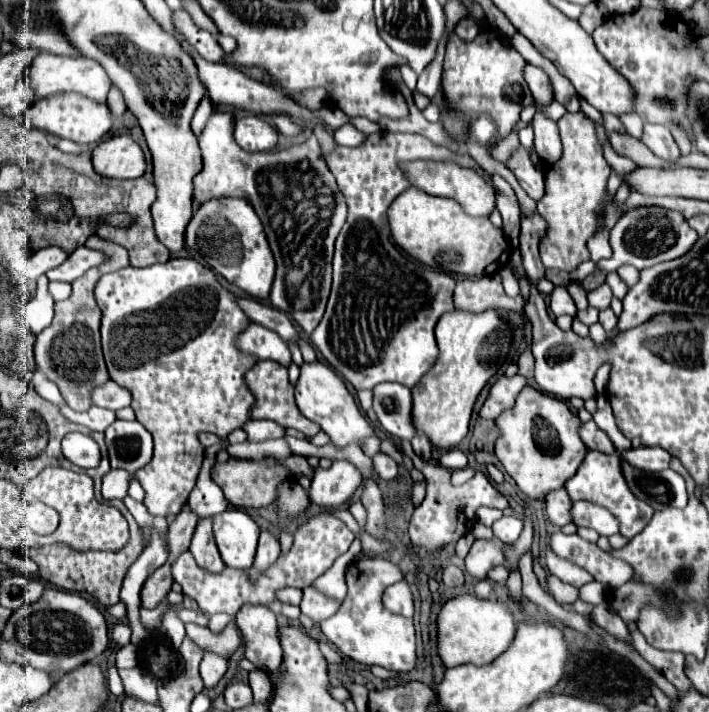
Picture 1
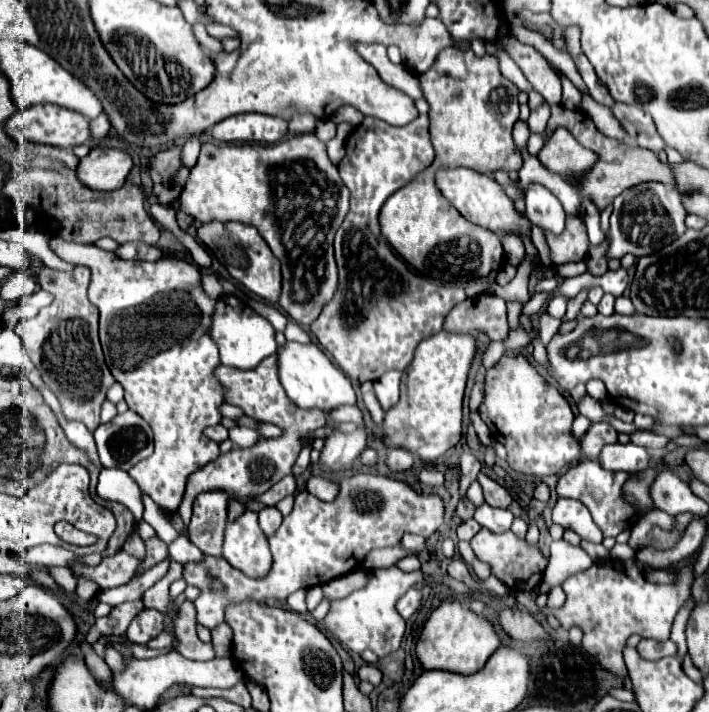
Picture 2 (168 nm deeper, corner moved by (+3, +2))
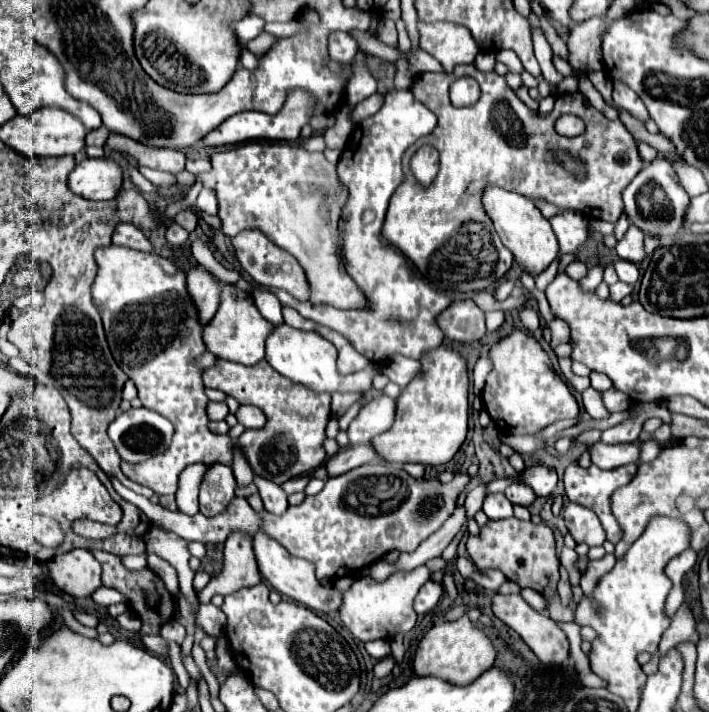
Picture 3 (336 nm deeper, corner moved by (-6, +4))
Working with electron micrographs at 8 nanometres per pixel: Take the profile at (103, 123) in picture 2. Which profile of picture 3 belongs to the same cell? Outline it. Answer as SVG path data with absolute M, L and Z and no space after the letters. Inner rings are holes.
M101 125L101 127L93 129L93 131L89 131L85 141L87 141L87 145L97 145L97 147L103 147L103 145L105 145L105 141L107 141L107 137L109 137L109 129L105 129L105 127Z

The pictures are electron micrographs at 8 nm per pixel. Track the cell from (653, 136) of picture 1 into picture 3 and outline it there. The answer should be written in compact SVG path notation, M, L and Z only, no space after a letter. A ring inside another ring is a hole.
M613 83L613 101L617 107L629 111L635 119L639 119L643 125L649 121L649 113L647 113L647 107L645 103L641 101L641 97L631 91L627 85L623 83Z

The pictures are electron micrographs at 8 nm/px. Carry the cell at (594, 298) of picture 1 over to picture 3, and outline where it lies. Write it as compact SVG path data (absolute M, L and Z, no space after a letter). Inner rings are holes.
M617 261L617 263L615 263L615 271L617 271L617 275L619 275L619 281L623 281L623 283L635 285L635 281L639 279L637 267L635 267L631 261Z

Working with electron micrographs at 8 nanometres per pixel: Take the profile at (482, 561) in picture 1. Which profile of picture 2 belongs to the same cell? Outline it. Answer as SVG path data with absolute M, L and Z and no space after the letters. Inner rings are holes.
M480 529L472 537L470 545L472 545L474 555L482 563L488 563L492 569L492 575L496 579L500 579L504 585L508 585L508 589L512 589L512 591L534 591L542 583L542 575L544 575L544 569L548 565L548 559L542 555L538 545L526 543L526 539L516 537L512 531L492 533L488 529Z

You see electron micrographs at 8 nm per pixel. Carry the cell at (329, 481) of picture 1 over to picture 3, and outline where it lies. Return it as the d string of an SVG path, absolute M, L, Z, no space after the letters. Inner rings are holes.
M375 395L369 403L365 403L347 429L349 445L371 443L373 437L385 433L395 419L393 403L395 401L385 395Z

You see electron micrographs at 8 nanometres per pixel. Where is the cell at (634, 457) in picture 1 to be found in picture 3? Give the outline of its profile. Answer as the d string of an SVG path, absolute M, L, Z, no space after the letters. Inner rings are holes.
M595 443L591 449L591 461L601 469L615 469L621 465L637 463L639 455L641 455L639 443L621 443L621 445Z

